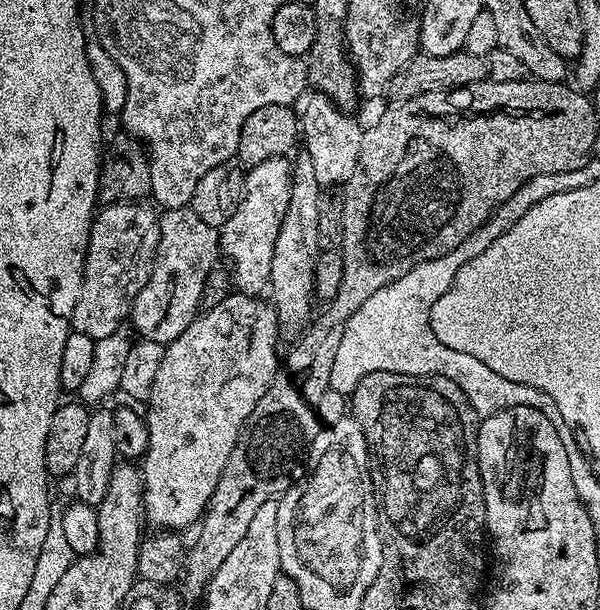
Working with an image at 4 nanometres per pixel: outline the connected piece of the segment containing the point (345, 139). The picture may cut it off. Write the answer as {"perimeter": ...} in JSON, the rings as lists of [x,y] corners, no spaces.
{"perimeter":[[[312,92],[307,98],[303,103],[304,114],[302,110],[299,115],[303,153],[310,160],[314,176],[318,176],[321,187],[343,187],[350,180],[350,176],[354,176],[354,168],[358,168],[364,130],[352,119],[353,115],[349,111],[339,110],[326,95]]]}

